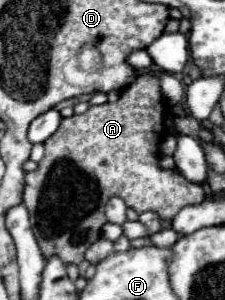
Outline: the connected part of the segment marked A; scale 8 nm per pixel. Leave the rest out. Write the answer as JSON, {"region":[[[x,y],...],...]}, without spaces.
{"region":[[[147,74],[139,76],[127,88],[123,88],[117,102],[91,106],[85,114],[63,118],[57,132],[43,142],[45,156],[39,162],[39,170],[25,174],[23,204],[29,210],[33,234],[45,258],[57,254],[65,264],[81,264],[85,258],[85,250],[101,236],[101,226],[107,222],[103,208],[111,196],[129,200],[129,208],[133,208],[137,214],[147,210],[159,214],[161,230],[167,230],[171,226],[173,216],[183,206],[197,204],[205,198],[203,188],[195,182],[189,182],[179,170],[159,168],[161,138],[163,138],[163,96],[159,80]]]}

